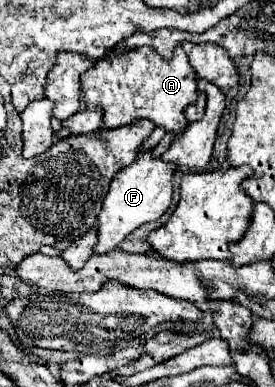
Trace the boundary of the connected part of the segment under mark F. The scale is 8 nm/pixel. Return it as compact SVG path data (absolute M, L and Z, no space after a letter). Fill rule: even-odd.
M144 151L132 165L118 171L110 183L110 191L104 197L102 211L98 215L98 243L96 253L106 253L116 249L128 233L136 227L156 221L164 215L164 211L172 203L172 189L174 189L174 171L176 165L164 159L154 159L152 151Z

